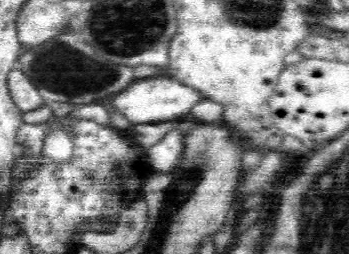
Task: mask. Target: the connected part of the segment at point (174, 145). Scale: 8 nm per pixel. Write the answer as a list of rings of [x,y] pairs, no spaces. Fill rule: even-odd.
[[[169,130],[157,144],[145,151],[148,165],[160,174],[168,174],[179,164],[183,154],[184,136],[180,130]]]

